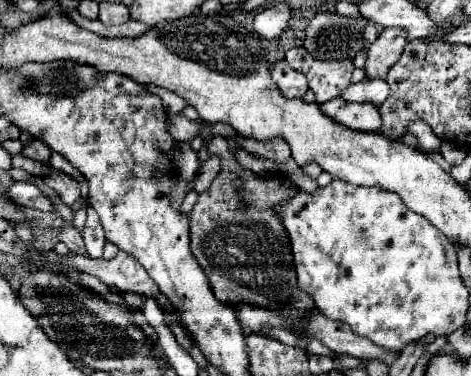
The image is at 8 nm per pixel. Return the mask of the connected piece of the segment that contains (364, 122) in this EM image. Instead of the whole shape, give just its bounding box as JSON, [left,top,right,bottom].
[320,98,380,132]

